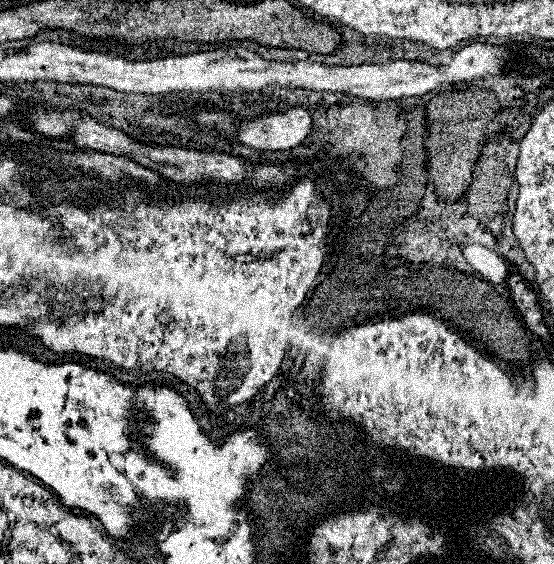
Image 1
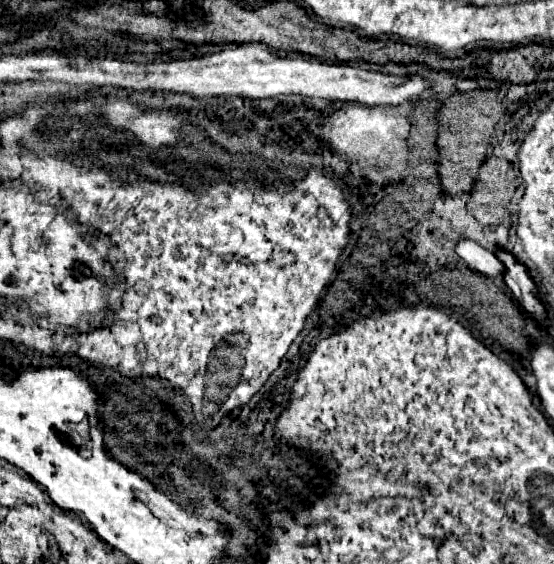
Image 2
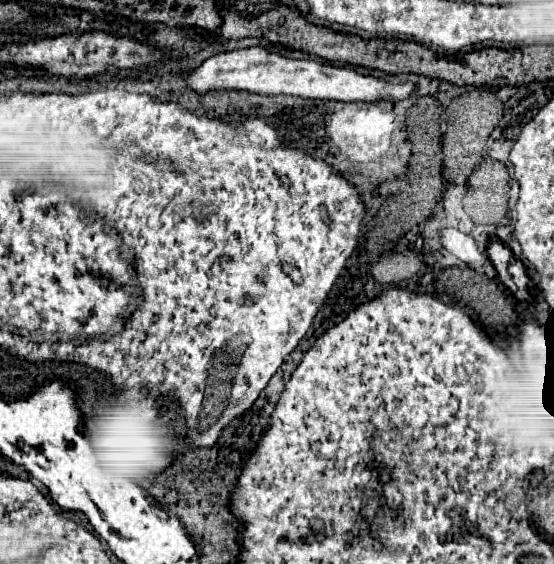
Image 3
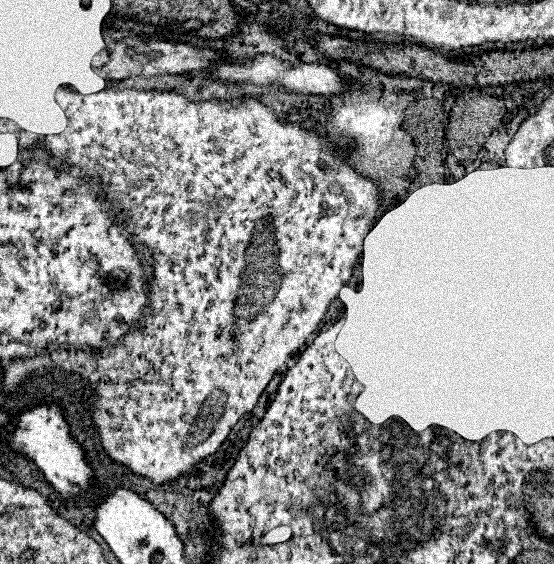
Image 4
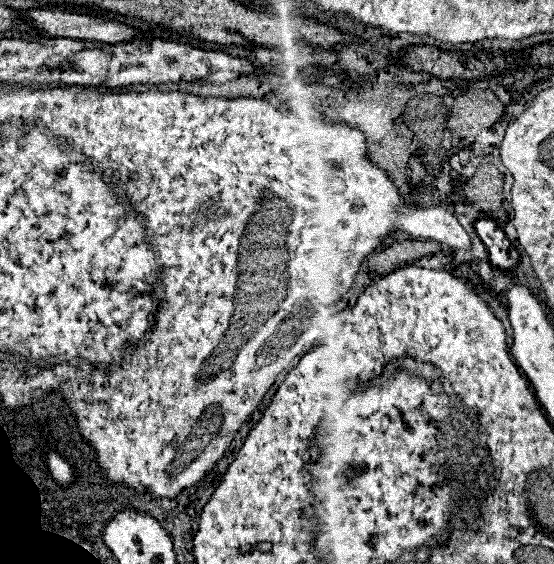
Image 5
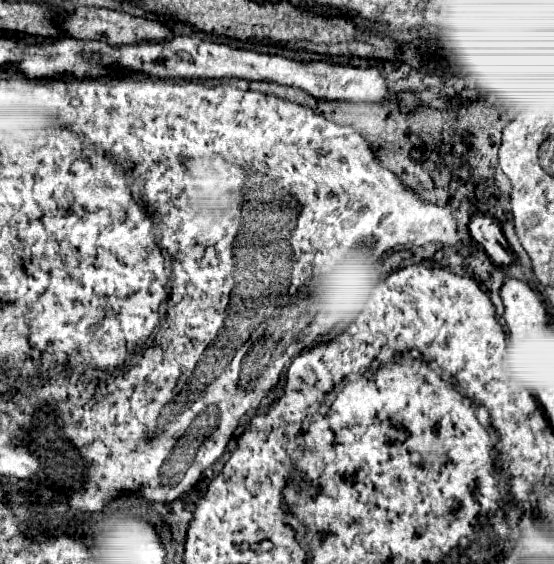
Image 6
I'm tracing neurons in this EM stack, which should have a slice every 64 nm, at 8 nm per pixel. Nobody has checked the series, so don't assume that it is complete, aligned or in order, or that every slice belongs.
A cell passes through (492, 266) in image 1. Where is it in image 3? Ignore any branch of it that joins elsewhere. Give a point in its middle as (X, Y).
(454, 240)

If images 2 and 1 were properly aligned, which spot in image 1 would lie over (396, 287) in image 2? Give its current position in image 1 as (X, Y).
(389, 285)

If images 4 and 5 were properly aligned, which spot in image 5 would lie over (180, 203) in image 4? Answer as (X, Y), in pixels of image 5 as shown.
(181, 208)

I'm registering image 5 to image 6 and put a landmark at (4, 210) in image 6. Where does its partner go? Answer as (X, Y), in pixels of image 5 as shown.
(5, 215)

